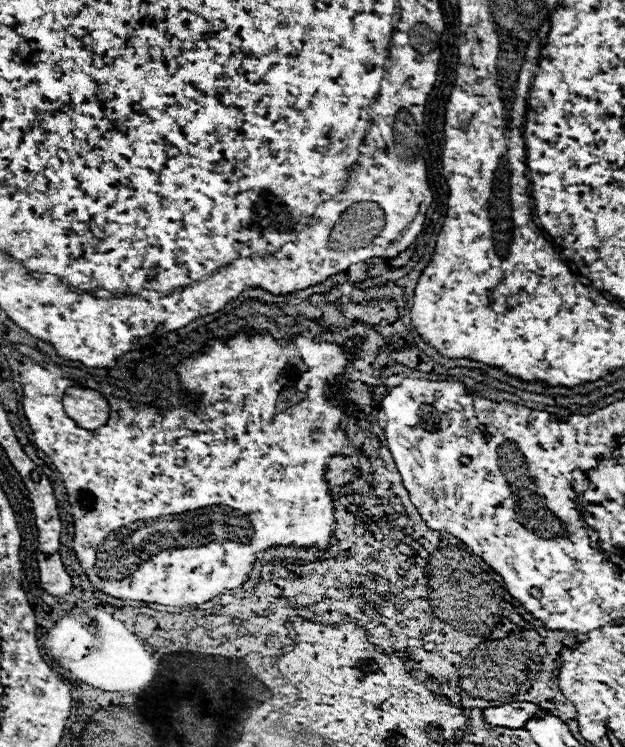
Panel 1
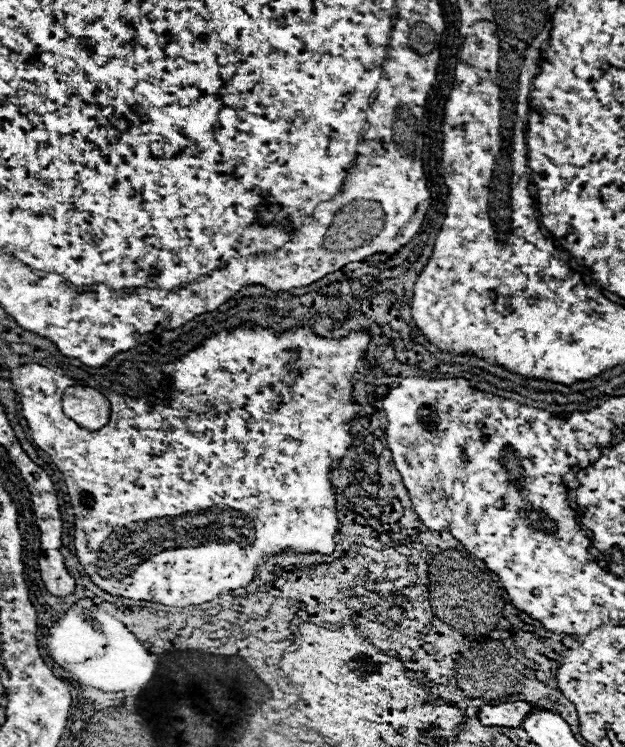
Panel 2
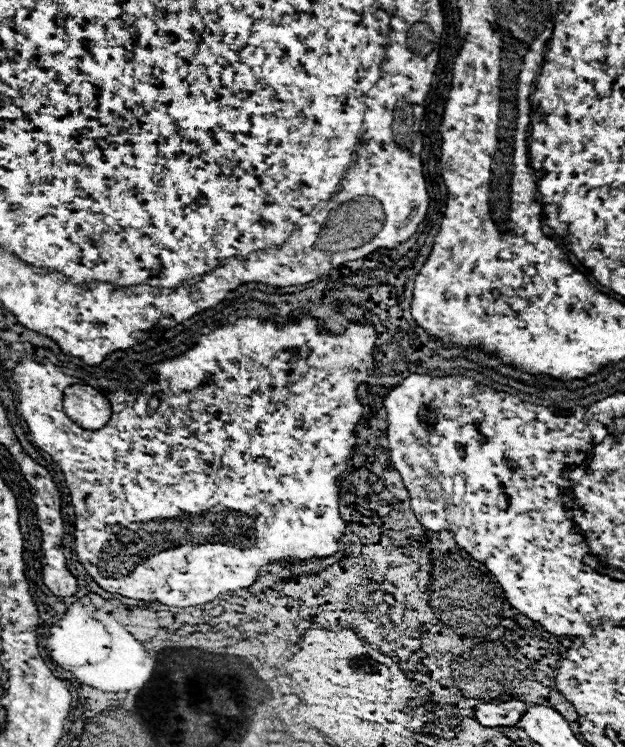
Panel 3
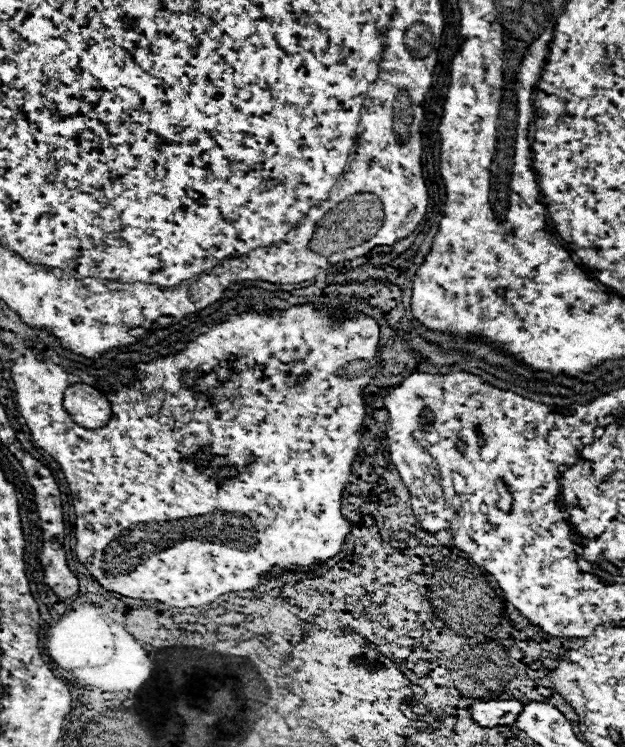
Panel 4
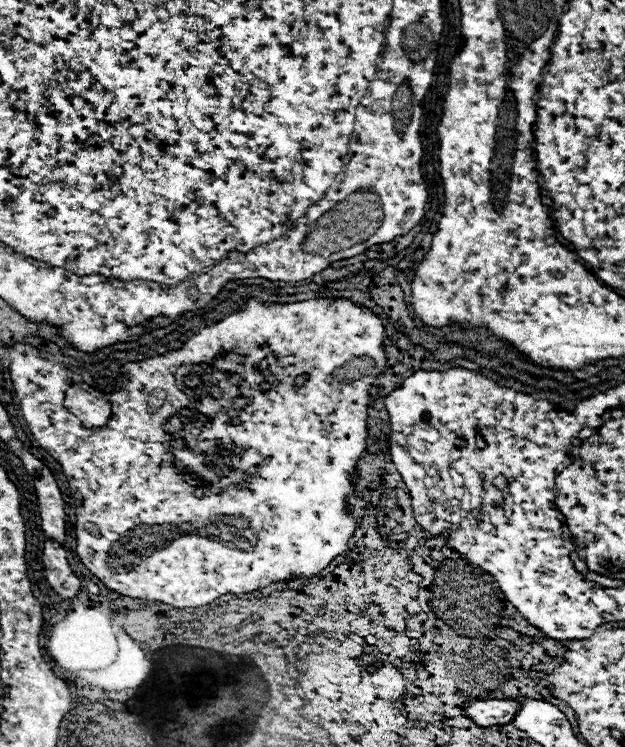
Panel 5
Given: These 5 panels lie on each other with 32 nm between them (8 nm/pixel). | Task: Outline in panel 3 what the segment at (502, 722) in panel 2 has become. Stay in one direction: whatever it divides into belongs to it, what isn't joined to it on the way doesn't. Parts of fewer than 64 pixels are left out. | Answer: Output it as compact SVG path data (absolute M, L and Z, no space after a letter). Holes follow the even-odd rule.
M510 700L510 702L500 702L500 704L480 704L476 706L476 720L482 726L516 726L520 718L524 716L526 702L520 700Z

